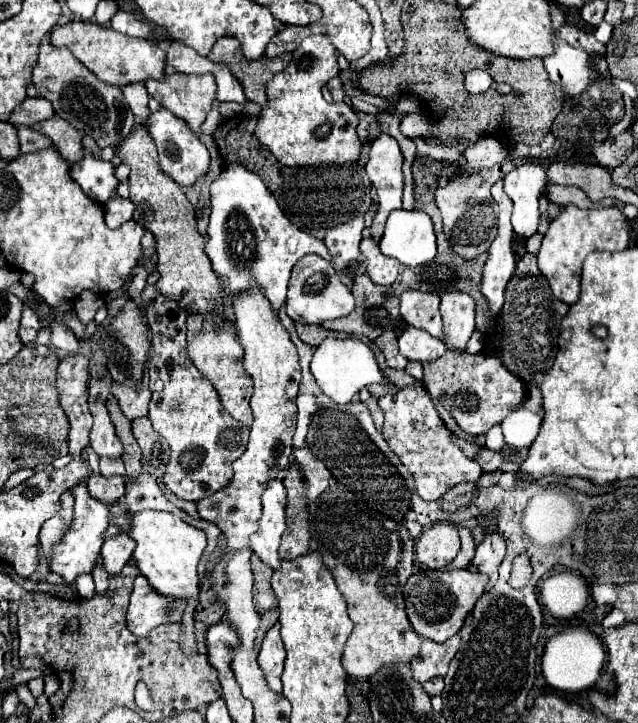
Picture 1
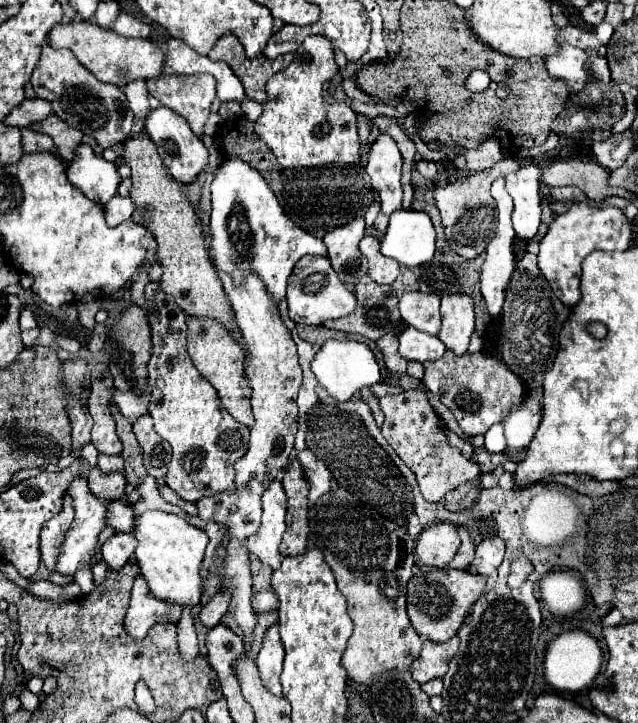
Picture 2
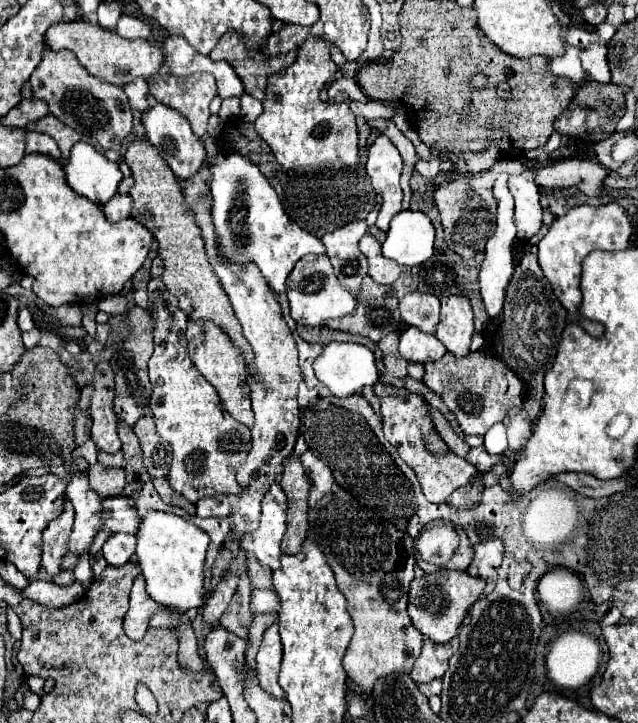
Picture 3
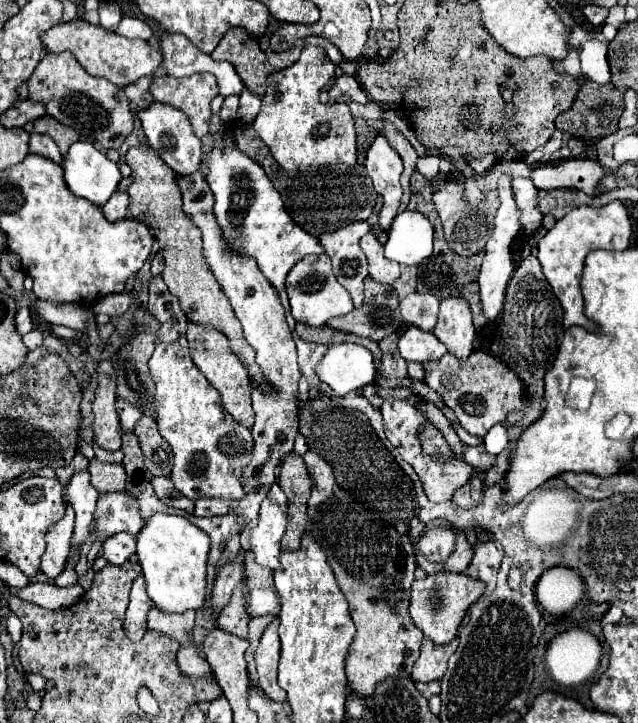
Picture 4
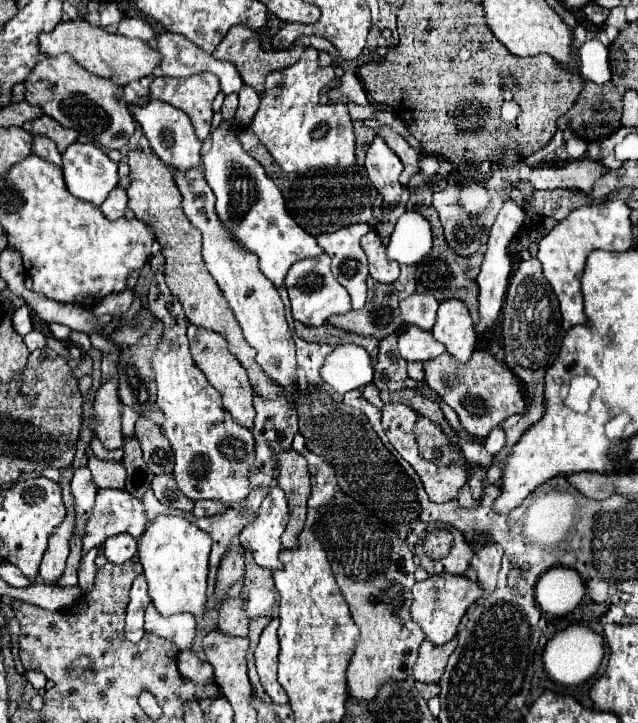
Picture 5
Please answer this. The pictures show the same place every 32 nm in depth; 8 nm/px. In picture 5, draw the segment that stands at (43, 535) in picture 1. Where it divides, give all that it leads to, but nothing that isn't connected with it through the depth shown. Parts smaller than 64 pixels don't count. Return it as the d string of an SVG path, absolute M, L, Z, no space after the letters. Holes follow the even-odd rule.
M68 512L62 524L56 526L56 530L48 538L48 548L40 564L40 576L46 584L56 584L56 580L62 576L66 558L70 552L70 538L74 530L74 512Z

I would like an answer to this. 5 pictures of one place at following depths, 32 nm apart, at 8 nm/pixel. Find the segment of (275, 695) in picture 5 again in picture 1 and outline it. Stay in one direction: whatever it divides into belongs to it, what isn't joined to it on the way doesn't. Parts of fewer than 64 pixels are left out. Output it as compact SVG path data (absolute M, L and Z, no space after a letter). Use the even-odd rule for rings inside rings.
M276 622L268 630L268 634L264 636L264 642L262 642L262 648L260 648L260 666L266 674L268 686L278 694L282 692L280 676L282 676L282 670L284 670L284 660L286 660L286 650L284 650L282 636L280 636L280 624Z

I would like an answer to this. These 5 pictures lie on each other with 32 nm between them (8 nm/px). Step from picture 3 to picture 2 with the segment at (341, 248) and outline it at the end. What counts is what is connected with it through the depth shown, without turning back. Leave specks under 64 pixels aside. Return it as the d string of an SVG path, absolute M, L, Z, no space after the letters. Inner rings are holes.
M358 216L352 222L330 230L324 236L324 244L328 248L330 262L338 272L340 280L354 286L366 274L366 258L362 256L358 242L364 236L364 218Z

